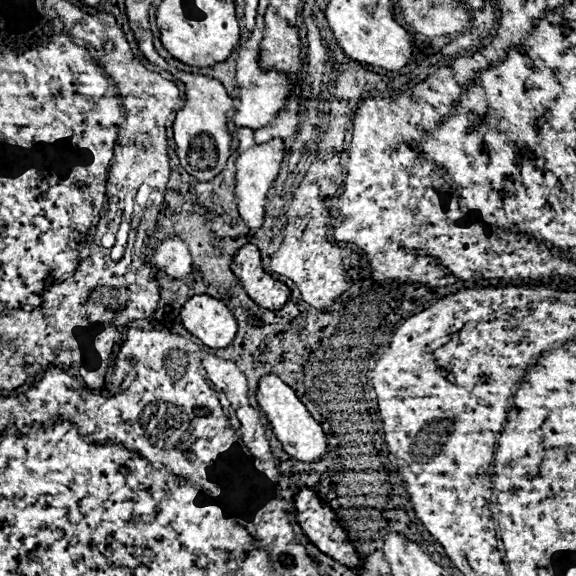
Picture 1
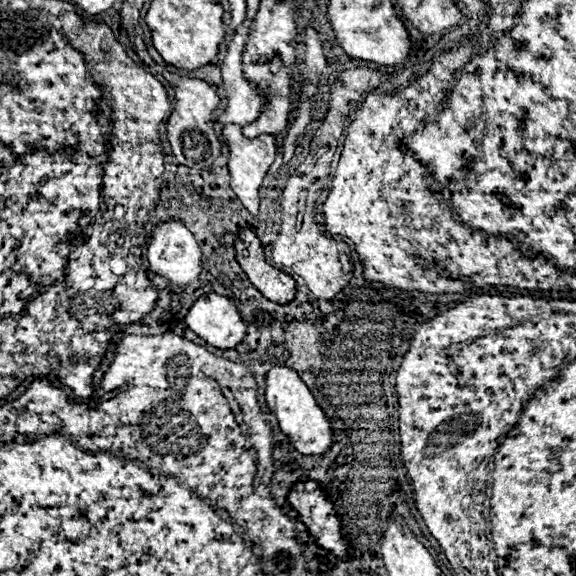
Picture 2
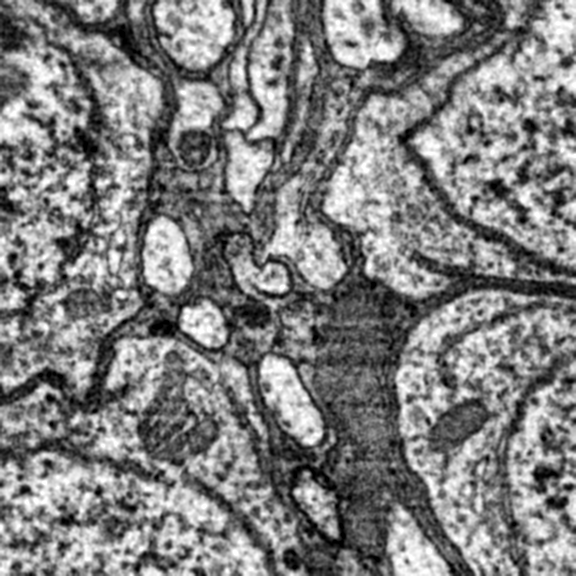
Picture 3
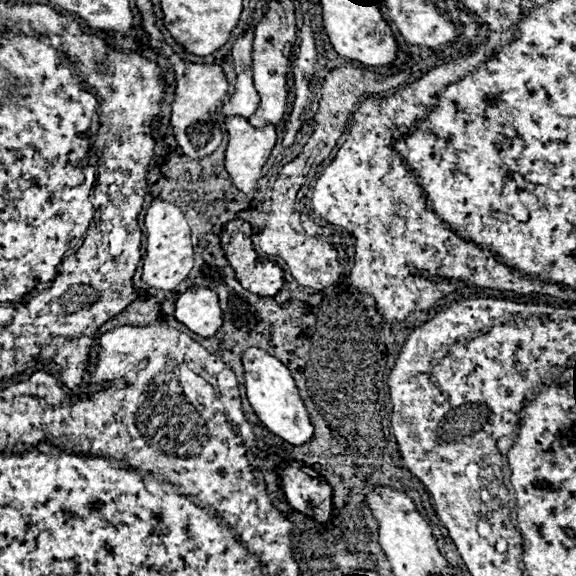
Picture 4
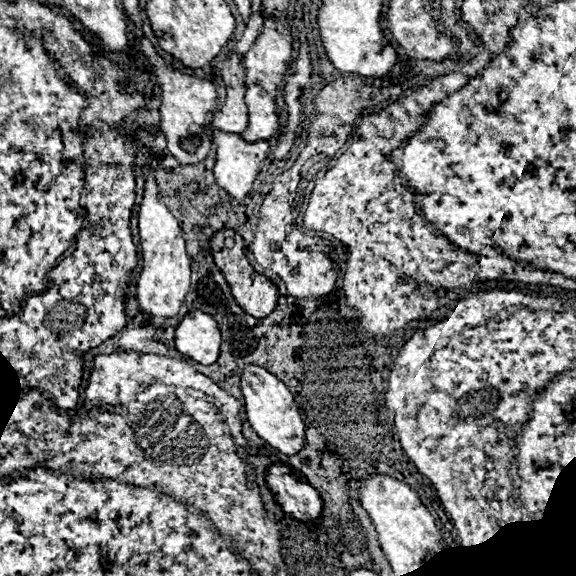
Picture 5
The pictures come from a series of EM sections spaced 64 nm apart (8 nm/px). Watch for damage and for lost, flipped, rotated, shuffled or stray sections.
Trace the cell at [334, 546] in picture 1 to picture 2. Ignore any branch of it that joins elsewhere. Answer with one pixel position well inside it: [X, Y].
[307, 497]

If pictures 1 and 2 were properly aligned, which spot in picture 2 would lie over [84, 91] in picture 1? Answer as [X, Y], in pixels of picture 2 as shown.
[84, 95]

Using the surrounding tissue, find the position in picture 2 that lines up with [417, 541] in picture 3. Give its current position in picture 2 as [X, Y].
[408, 542]

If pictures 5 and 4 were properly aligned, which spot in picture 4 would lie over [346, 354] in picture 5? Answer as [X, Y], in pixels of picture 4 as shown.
[351, 345]

